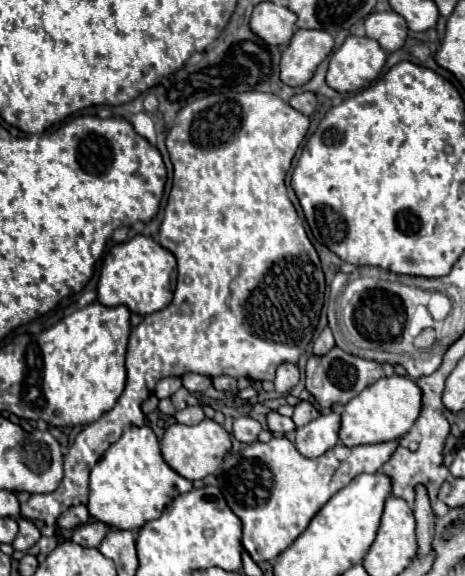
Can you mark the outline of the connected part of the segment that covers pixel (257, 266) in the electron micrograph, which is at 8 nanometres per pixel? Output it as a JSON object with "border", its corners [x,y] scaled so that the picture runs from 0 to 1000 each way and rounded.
{"border":[[[516,160],[516,163],[456,163],[430,174],[417,174],[413,181],[404,181],[400,188],[391,188],[383,194],[378,215],[370,219],[370,226],[361,229],[357,240],[357,257],[366,267],[366,278],[374,285],[374,319],[370,319],[370,333],[361,340],[361,354],[353,365],[353,382],[344,392],[344,424],[353,431],[361,431],[378,451],[383,451],[383,490],[378,490],[378,503],[374,503],[374,517],[370,524],[331,545],[310,549],[305,563],[292,566],[280,580],[280,594],[269,620],[271,635],[271,667],[267,681],[258,684],[249,705],[228,715],[215,729],[189,736],[159,764],[159,771],[146,778],[146,785],[138,788],[138,830],[129,837],[129,844],[116,854],[103,858],[69,858],[60,872],[47,875],[47,896],[56,903],[86,903],[99,913],[116,913],[125,896],[146,885],[151,878],[168,878],[168,875],[189,875],[189,823],[198,816],[198,809],[211,802],[211,795],[228,785],[228,778],[249,767],[262,750],[280,740],[305,740],[310,736],[310,719],[305,719],[305,698],[331,681],[331,670],[340,660],[357,656],[357,653],[396,653],[404,646],[422,646],[447,656],[460,653],[499,653],[499,656],[516,656],[529,653],[538,660],[589,660],[594,639],[611,628],[624,632],[641,632],[645,615],[658,608],[658,601],[671,590],[675,569],[684,563],[688,542],[692,542],[692,521],[697,521],[697,476],[688,465],[688,448],[675,434],[675,427],[667,424],[658,399],[619,344],[615,323],[611,323],[611,309],[615,309],[615,295],[624,292],[624,281],[645,253],[645,247],[654,243],[662,229],[662,201],[654,201],[649,194],[632,191],[619,177],[611,177],[606,170],[589,167],[589,163],[568,163],[568,160]]]}

